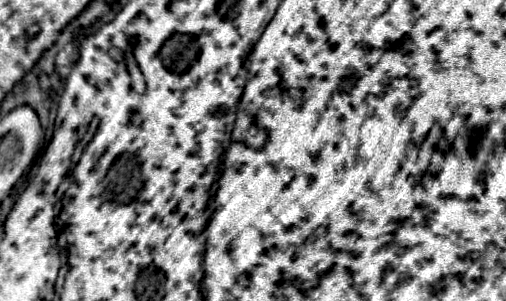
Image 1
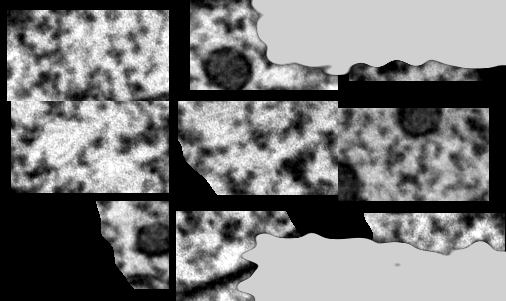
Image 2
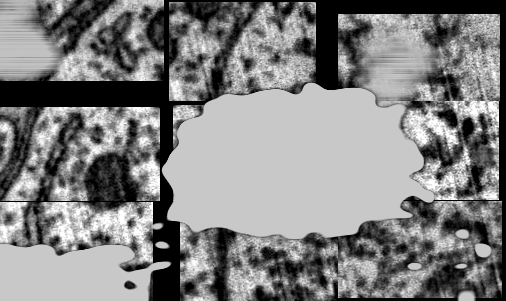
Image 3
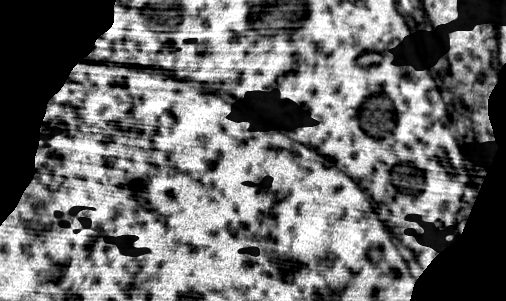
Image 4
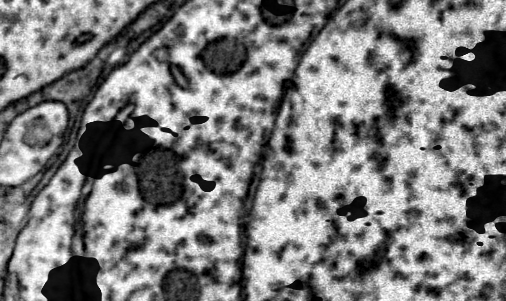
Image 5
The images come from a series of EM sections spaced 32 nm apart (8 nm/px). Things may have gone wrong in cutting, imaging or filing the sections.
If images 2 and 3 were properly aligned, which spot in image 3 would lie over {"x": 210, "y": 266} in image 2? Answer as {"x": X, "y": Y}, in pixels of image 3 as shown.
{"x": 238, "y": 265}

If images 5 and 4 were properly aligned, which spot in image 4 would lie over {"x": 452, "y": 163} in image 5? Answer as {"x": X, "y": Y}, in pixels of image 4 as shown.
{"x": 211, "y": 295}

